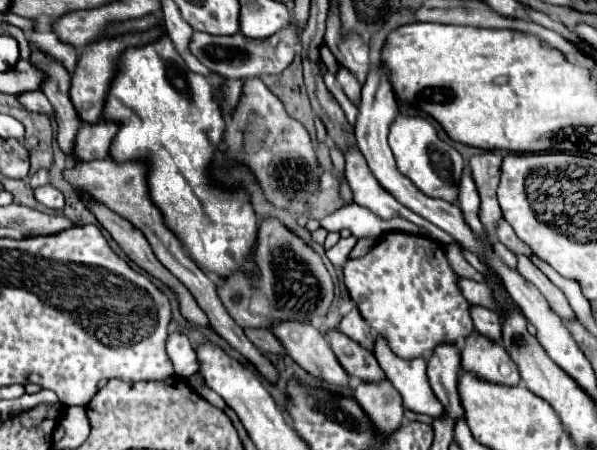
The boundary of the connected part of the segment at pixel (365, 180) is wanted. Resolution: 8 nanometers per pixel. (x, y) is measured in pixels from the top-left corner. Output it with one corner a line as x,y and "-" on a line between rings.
349,150
345,160
347,160
345,176
347,176
349,186
353,190
355,204
369,208
373,214
377,214
383,220
391,220
397,216
405,218
405,220
421,226
433,240
439,240
441,244
455,242
447,232
443,232
435,224
429,224
429,220
417,216
409,208
399,204
385,188
381,188
381,184
373,178
373,174
371,174
371,170
369,170
369,166
367,166
367,162
359,150

